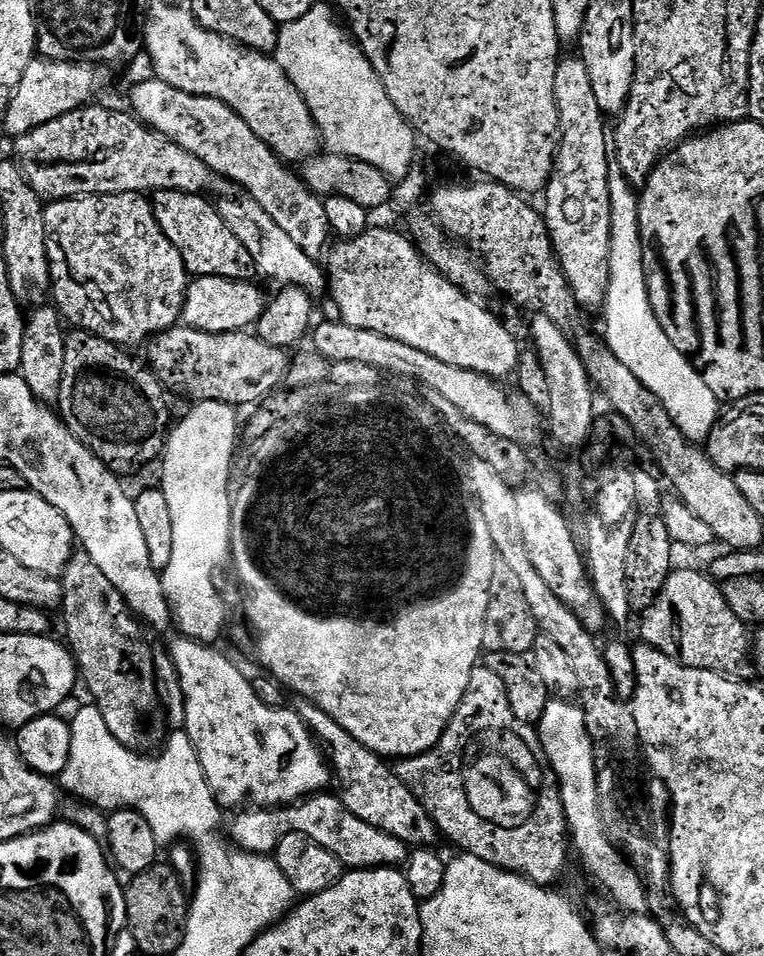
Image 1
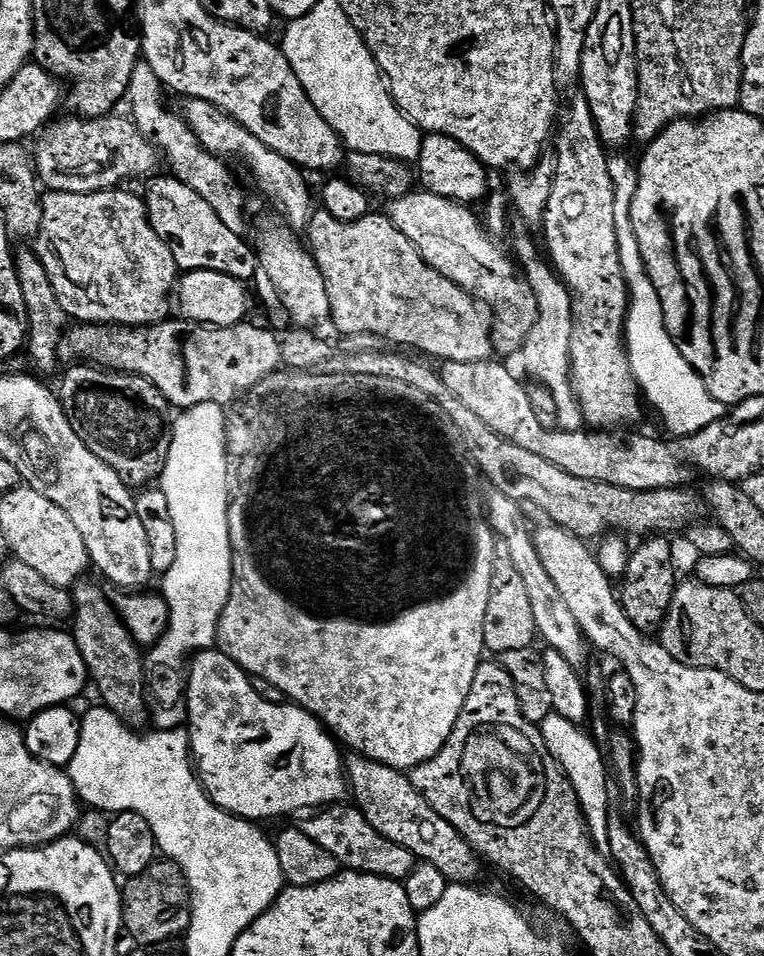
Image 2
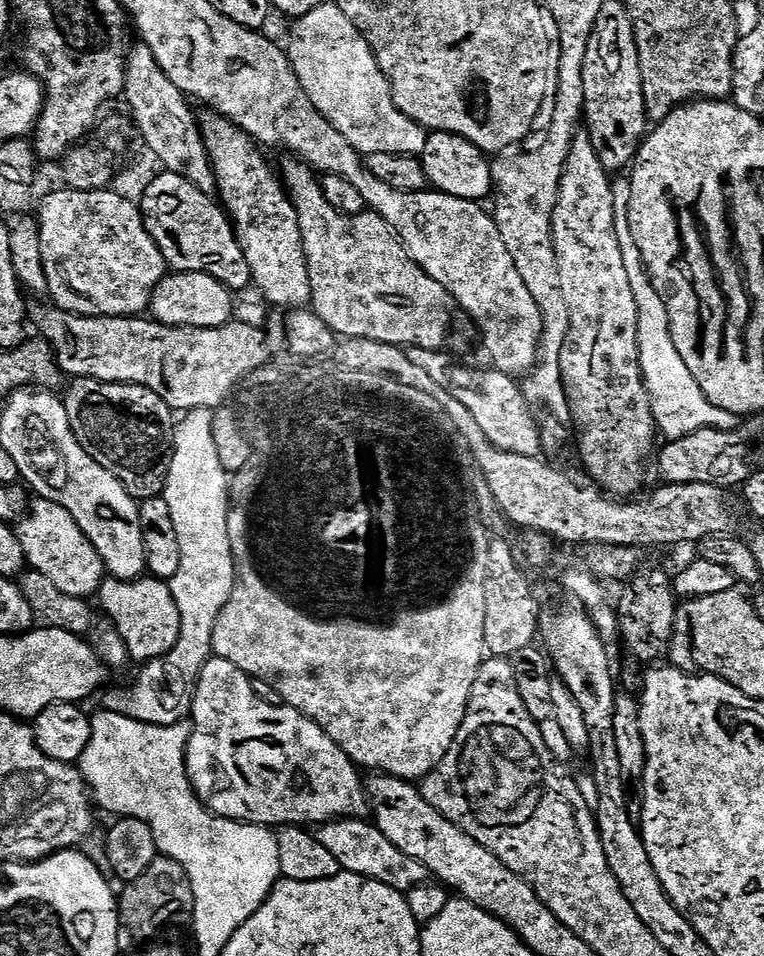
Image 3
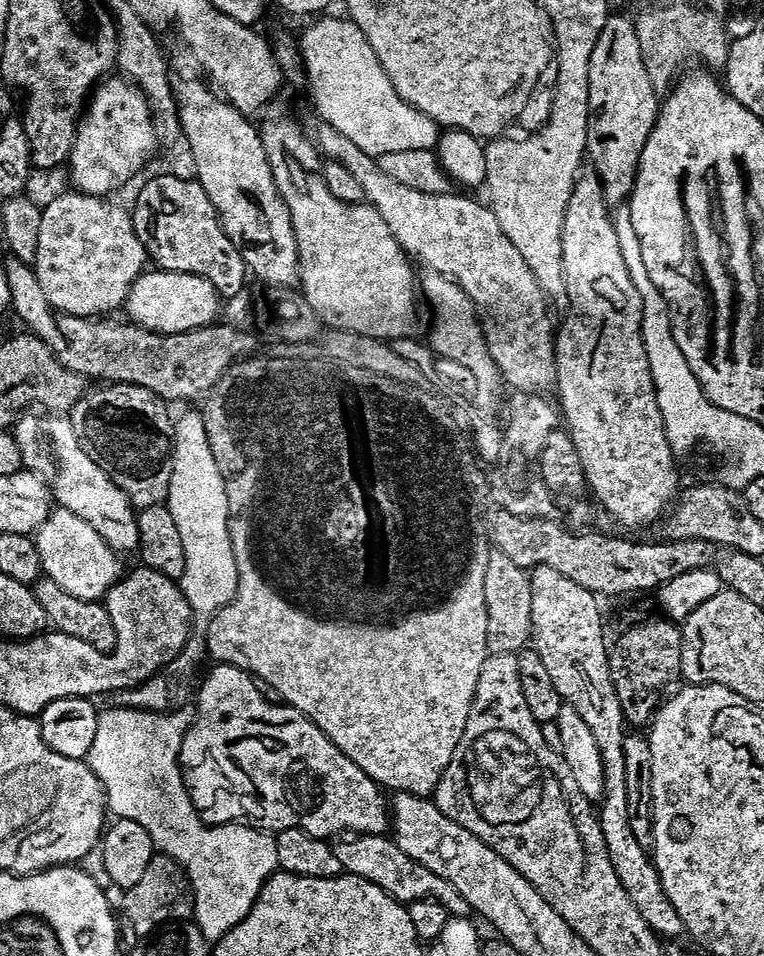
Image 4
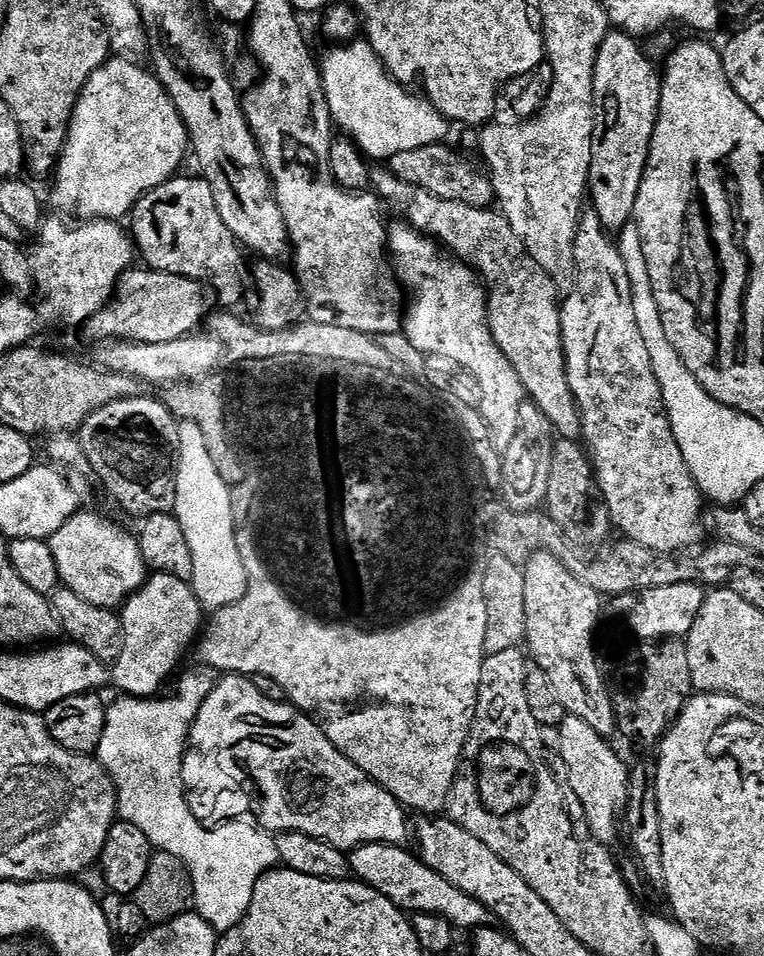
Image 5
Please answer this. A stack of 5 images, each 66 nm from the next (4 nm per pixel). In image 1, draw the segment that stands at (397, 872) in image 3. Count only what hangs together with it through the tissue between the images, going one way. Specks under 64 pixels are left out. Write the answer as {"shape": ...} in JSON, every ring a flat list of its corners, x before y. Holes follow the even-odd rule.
{"shape":[[313,794,291,806,278,808,253,807,253,812,244,812,232,824,231,839,246,852,257,854,275,853,278,842,286,834,305,832,310,838,320,841,330,854,344,863,345,869,360,871,376,867,401,867,409,859,410,848,398,838,362,822,344,805,339,795]]}

